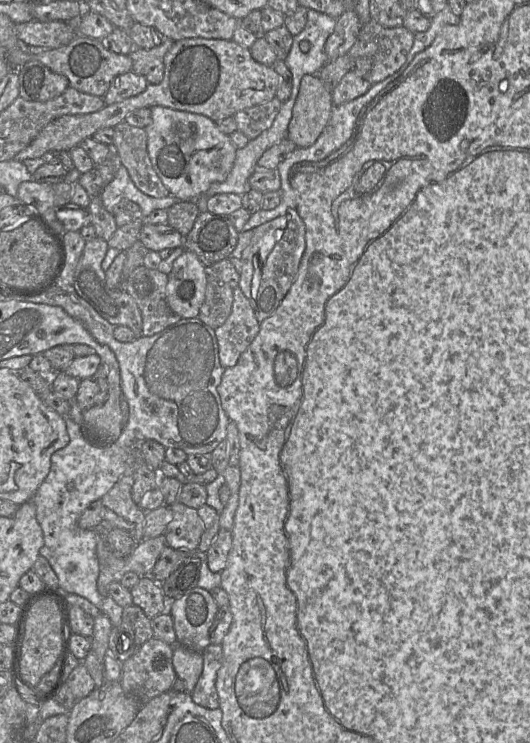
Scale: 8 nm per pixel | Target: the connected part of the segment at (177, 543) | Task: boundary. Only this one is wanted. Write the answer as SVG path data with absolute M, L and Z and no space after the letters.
M176 501L169 506L170 517L165 530L165 543L173 549L199 551L204 525L195 508Z

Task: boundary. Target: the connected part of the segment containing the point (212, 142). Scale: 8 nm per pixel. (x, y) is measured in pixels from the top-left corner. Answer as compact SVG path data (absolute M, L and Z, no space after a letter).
M153 106L152 122L144 130L147 151L156 174L170 192L181 201L194 201L213 183L223 182L230 174L237 148L210 118L163 106Z

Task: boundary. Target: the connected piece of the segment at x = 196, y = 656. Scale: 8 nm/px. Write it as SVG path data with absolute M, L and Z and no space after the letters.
M174 645L172 662L177 677L185 682L186 692L191 694L202 674L202 653Z

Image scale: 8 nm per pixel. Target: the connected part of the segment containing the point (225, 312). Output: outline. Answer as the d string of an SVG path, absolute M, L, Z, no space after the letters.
M229 259L205 268L206 295L198 318L213 329L223 325L229 317L233 292L239 285L239 274Z

